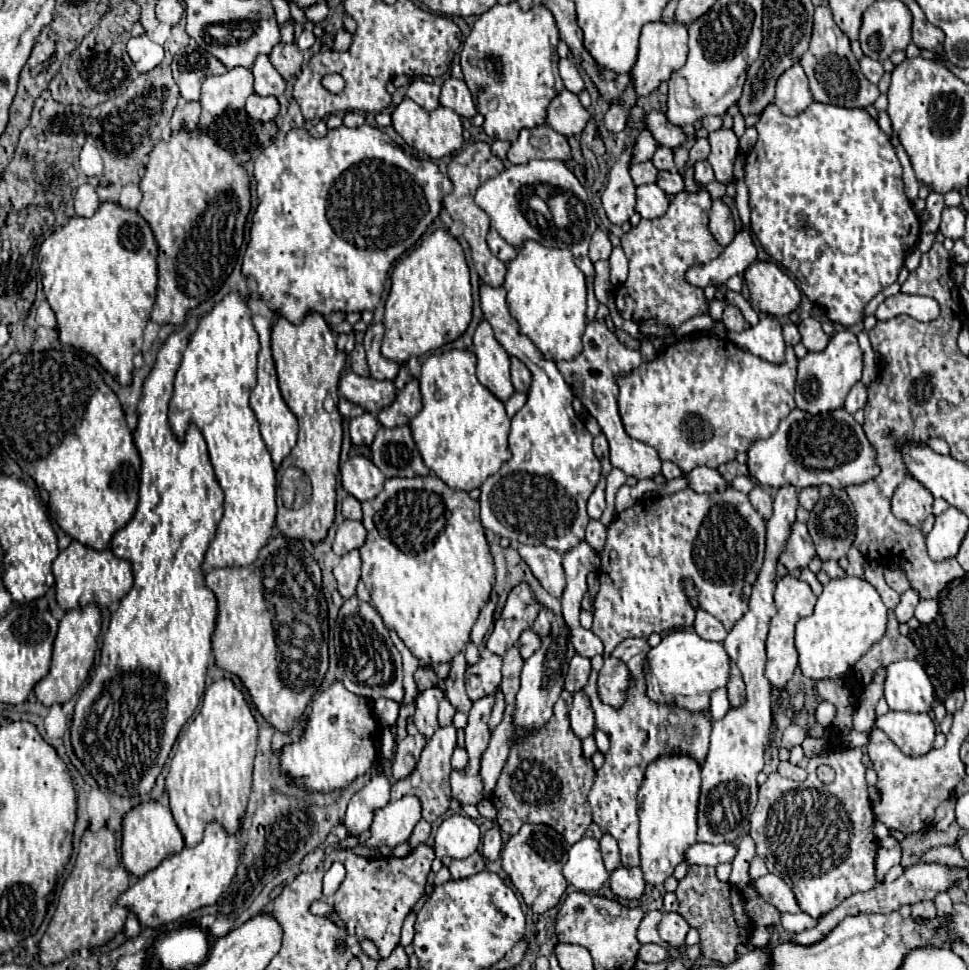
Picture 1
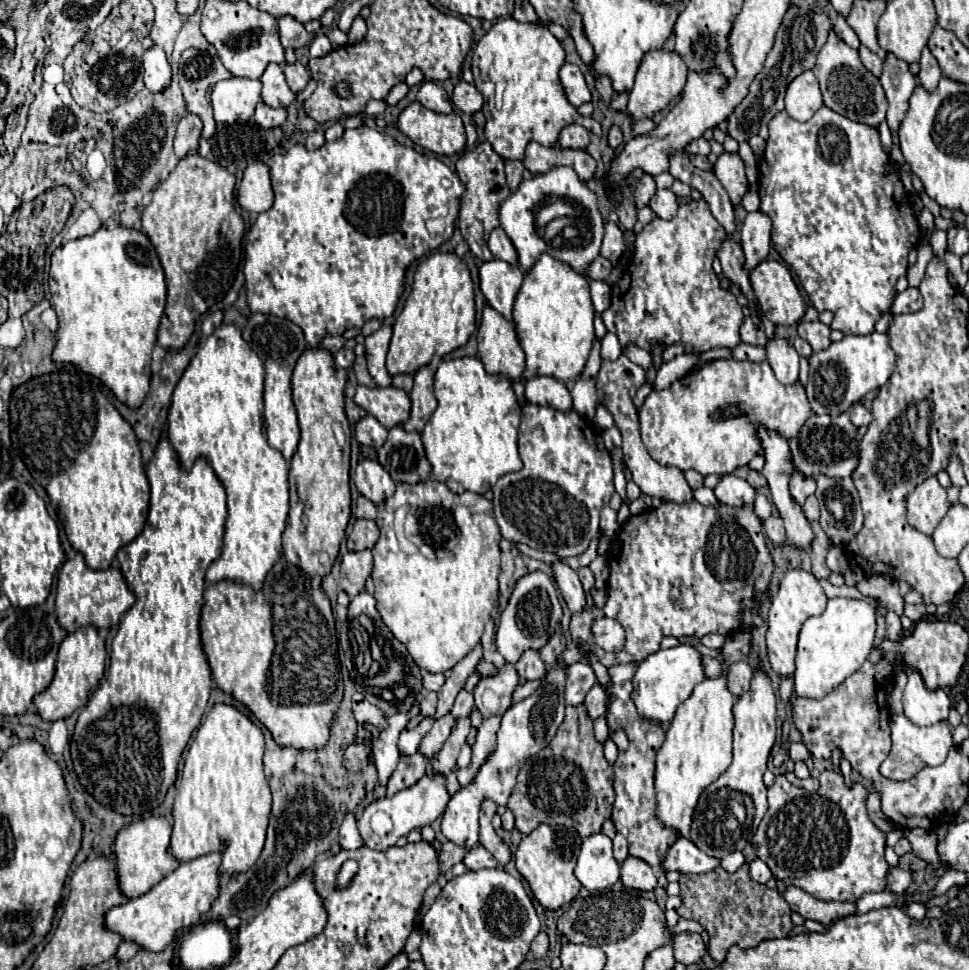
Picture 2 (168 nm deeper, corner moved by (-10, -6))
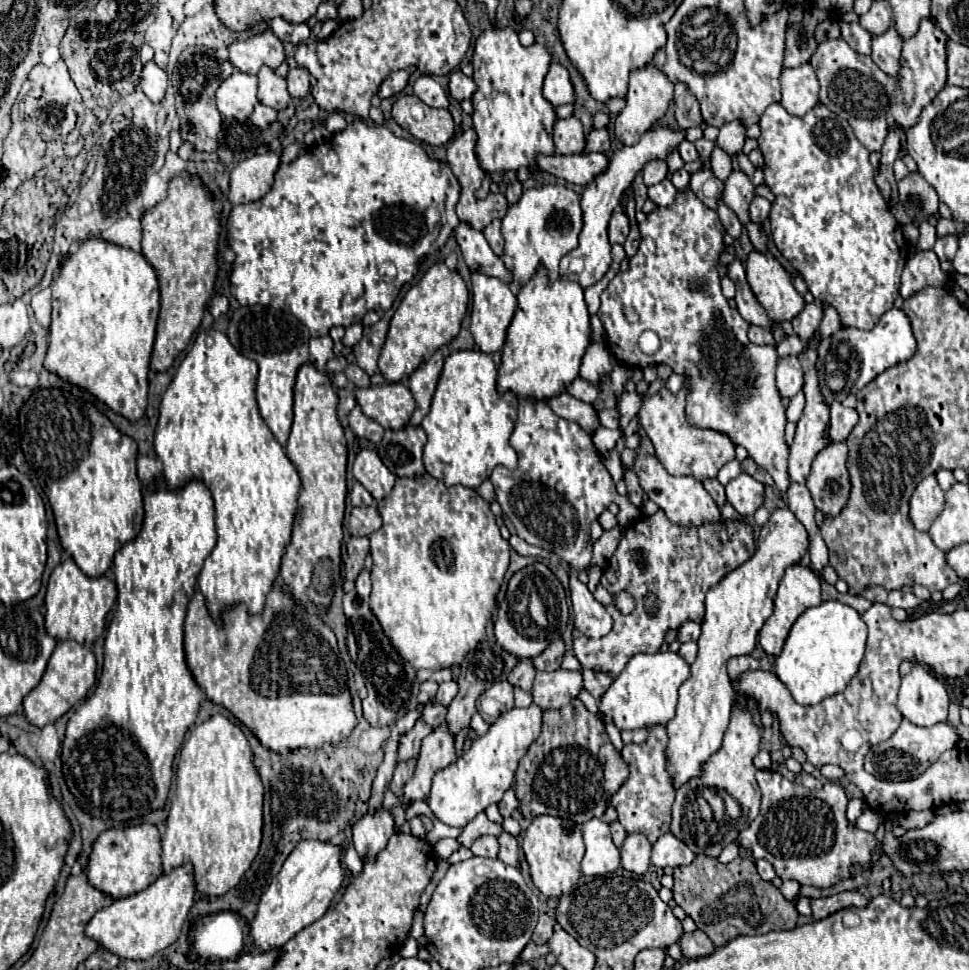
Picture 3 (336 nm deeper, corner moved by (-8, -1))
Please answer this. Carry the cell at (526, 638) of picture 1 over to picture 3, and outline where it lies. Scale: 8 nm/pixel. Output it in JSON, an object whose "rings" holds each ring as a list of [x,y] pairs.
{"rings":[[[521,659],[515,667],[513,667],[513,671],[509,673],[509,683],[513,683],[515,687],[521,687],[523,691],[531,691],[531,687],[533,687],[533,679],[535,679],[535,667],[533,667],[533,663],[529,661],[529,659]]]}

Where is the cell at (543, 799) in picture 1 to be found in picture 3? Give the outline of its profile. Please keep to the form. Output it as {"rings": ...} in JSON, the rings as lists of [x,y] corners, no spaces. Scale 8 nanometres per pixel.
{"rings":[[[573,699],[565,707],[545,711],[543,731],[537,743],[529,747],[525,759],[521,759],[513,791],[525,819],[553,815],[581,825],[593,817],[603,817],[611,795],[627,775],[629,769],[621,753],[611,745],[601,717],[589,713],[579,699]]]}

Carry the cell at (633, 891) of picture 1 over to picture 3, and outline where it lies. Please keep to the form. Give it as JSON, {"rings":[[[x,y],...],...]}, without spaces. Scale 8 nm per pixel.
{"rings":[[[627,835],[621,847],[621,865],[625,871],[645,875],[651,863],[651,843],[643,835]]]}

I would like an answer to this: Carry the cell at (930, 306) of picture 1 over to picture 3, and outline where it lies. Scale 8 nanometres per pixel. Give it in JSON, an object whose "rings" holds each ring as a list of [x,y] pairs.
{"rings":[[[919,251],[913,257],[909,257],[905,263],[899,295],[903,299],[909,299],[927,285],[945,287],[947,281],[949,281],[949,275],[945,275],[939,269],[939,259],[935,251]]]}

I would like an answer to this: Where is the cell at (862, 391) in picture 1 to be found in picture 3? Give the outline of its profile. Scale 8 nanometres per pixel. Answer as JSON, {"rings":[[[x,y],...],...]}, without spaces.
{"rings":[[[833,403],[831,407],[831,439],[835,441],[843,441],[847,439],[847,435],[851,433],[851,429],[859,423],[859,415],[855,409],[847,409],[841,403]]]}

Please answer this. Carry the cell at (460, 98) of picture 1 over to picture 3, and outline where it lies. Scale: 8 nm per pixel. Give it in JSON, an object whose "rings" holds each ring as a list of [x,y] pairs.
{"rings":[[[459,69],[453,71],[449,75],[449,95],[457,101],[465,101],[465,99],[471,99],[477,91],[477,85],[473,83],[471,77],[463,75]]]}

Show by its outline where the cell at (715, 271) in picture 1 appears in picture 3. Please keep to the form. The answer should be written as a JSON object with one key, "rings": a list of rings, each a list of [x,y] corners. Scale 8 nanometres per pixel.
{"rings":[[[755,197],[751,201],[751,207],[749,207],[749,217],[753,223],[763,225],[769,219],[769,211],[771,211],[771,203],[763,197]]]}

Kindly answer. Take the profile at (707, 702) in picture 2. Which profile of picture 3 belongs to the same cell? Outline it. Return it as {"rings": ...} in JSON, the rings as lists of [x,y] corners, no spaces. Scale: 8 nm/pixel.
{"rings":[[[787,507],[777,509],[761,527],[755,557],[731,571],[717,587],[707,591],[703,633],[697,641],[699,653],[691,665],[691,679],[687,679],[679,689],[677,715],[667,723],[667,773],[675,789],[681,789],[691,779],[701,777],[703,765],[721,749],[735,695],[733,683],[727,675],[727,661],[737,655],[751,655],[757,645],[759,629],[773,613],[777,585],[785,569],[799,563],[807,553],[807,547],[809,537],[805,527]]]}

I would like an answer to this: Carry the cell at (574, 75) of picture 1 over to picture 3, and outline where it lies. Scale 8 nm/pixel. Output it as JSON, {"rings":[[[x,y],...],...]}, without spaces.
{"rings":[[[559,63],[551,65],[551,69],[545,77],[543,95],[555,107],[565,105],[565,103],[575,103],[575,89],[573,89],[573,83],[569,79],[569,71],[563,65],[559,65]]]}

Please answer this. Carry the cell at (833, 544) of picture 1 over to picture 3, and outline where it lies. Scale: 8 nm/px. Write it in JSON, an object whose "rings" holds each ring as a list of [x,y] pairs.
{"rings":[[[845,441],[825,447],[817,453],[805,483],[813,495],[815,507],[827,517],[837,517],[849,501],[851,481],[847,473],[847,455]]]}

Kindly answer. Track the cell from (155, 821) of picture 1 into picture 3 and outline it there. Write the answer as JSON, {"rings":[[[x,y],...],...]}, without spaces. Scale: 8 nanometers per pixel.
{"rings":[[[151,823],[113,827],[99,835],[89,857],[89,883],[105,891],[113,899],[129,897],[137,891],[143,891],[163,873],[161,867],[161,835],[159,829]]]}

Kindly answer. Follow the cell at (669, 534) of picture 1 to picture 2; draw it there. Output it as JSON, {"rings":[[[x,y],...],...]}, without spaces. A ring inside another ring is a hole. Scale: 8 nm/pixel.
{"rings":[[[661,502],[655,510],[645,510],[637,516],[631,516],[627,520],[627,528],[621,528],[621,532],[615,538],[613,544],[613,560],[609,560],[609,584],[607,584],[607,602],[602,609],[595,606],[575,613],[571,617],[571,638],[579,654],[595,654],[597,660],[603,666],[615,666],[615,664],[629,664],[629,662],[641,662],[647,652],[657,652],[659,644],[665,636],[705,636],[711,632],[719,632],[727,636],[733,630],[745,628],[745,626],[759,626],[759,606],[751,600],[757,592],[765,590],[771,582],[771,556],[765,544],[765,536],[761,530],[761,520],[755,516],[751,506],[743,508],[731,508],[731,506],[701,506],[699,502],[691,502],[685,506],[677,506],[673,502]],[[603,616],[615,618],[621,622],[627,634],[627,642],[621,652],[603,652],[591,634],[591,626],[595,619]]]}

